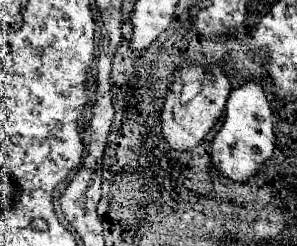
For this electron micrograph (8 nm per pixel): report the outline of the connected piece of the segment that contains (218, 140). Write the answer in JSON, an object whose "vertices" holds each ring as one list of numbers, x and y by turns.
{"vertices":[[248,80,246,84,230,92,226,104,226,120,212,142,212,162,226,178,234,182,246,182,262,168,264,160,272,156,272,150,274,150,274,132,268,98,258,80]]}

